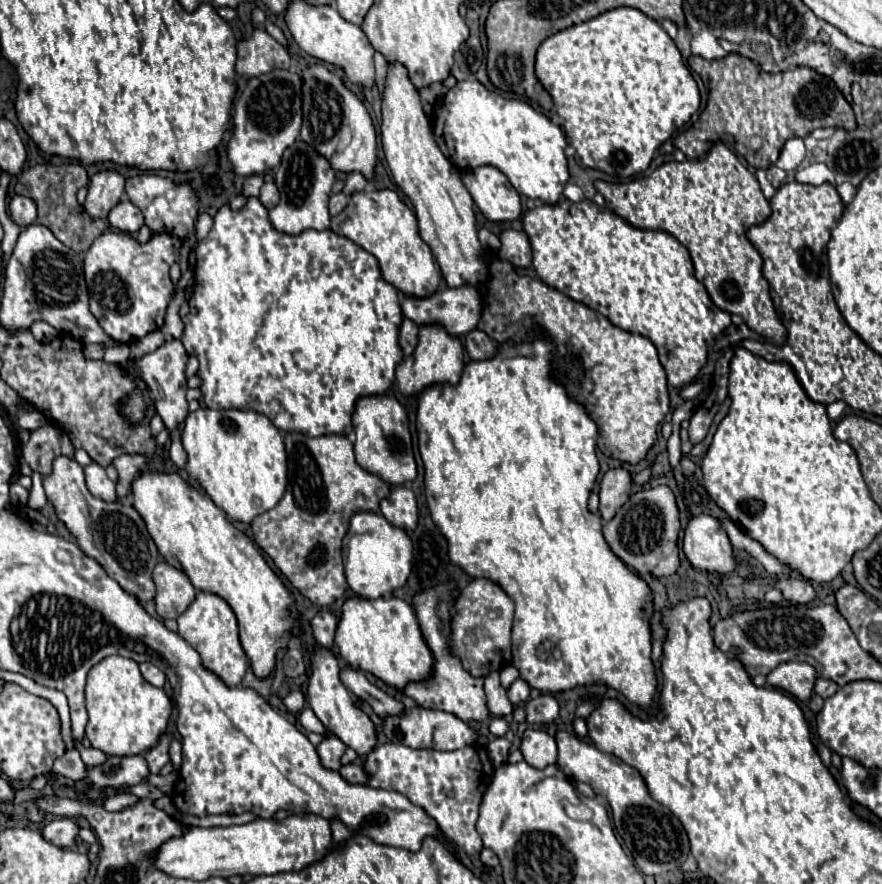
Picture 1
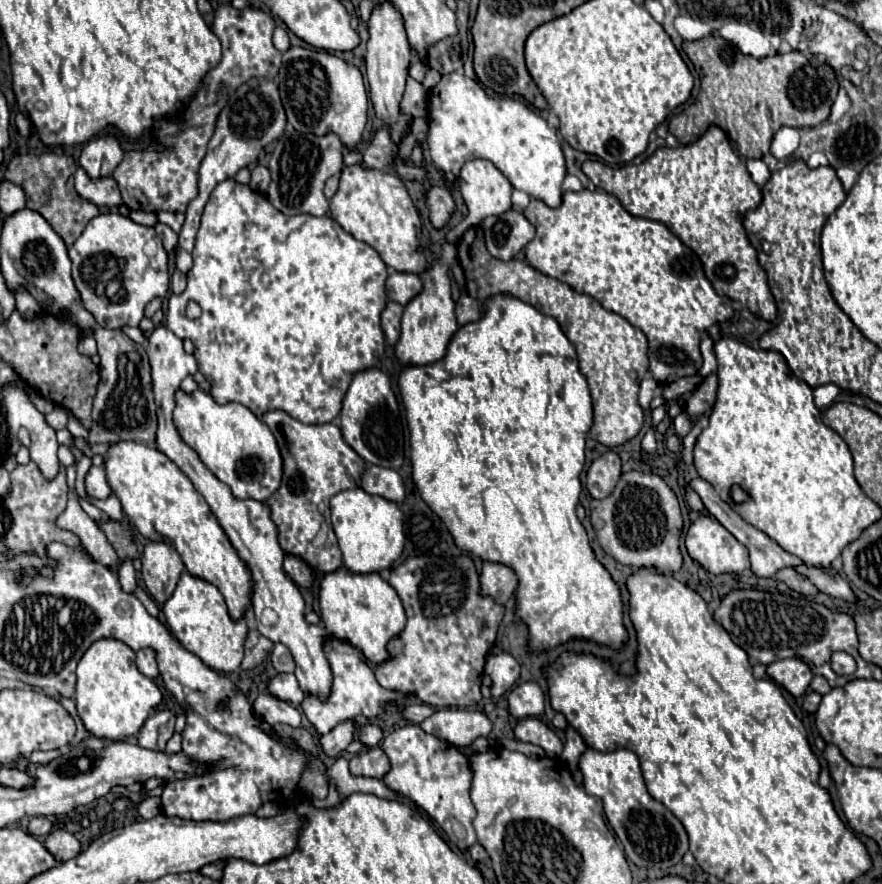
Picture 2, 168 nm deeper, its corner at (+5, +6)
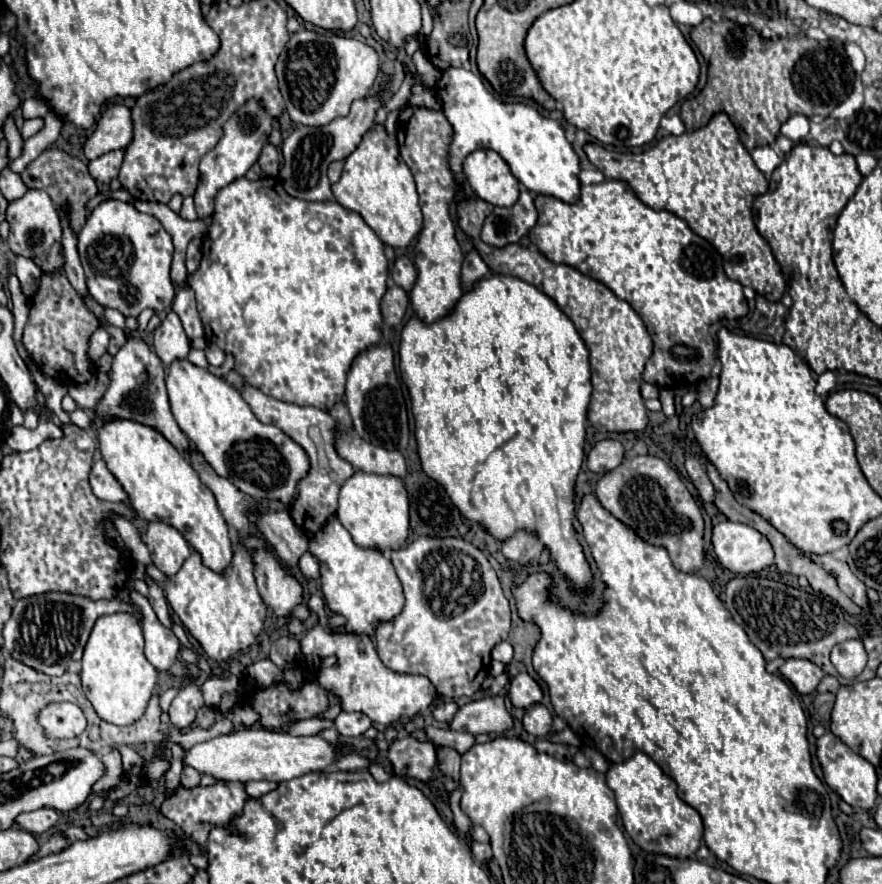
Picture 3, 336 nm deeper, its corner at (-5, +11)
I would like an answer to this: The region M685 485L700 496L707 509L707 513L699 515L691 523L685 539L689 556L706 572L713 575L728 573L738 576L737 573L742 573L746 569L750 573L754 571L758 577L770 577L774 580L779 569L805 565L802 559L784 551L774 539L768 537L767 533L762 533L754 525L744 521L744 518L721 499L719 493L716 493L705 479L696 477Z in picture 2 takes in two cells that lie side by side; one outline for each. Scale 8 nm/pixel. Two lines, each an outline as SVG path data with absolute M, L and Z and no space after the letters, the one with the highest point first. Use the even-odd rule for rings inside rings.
M696 477L685 485L700 496L700 499L702 500L702 503L704 503L707 513L709 513L710 516L718 519L718 522L728 529L740 543L746 545L750 555L750 573L754 571L758 577L770 577L771 580L774 580L775 574L779 569L795 568L805 565L802 559L784 551L774 539L768 537L767 533L762 533L762 531L756 529L754 525L750 525L750 523L744 521L744 518L741 517L739 513L736 513L736 510L732 509L731 505L728 505L728 503L721 499L719 493L716 493L712 485L707 483L705 479Z
M709 513L701 514L693 521L685 539L686 549L696 565L702 566L706 572L713 575L723 573L738 576L744 569L750 571L750 555L746 545L740 543L728 529L723 527L718 519Z

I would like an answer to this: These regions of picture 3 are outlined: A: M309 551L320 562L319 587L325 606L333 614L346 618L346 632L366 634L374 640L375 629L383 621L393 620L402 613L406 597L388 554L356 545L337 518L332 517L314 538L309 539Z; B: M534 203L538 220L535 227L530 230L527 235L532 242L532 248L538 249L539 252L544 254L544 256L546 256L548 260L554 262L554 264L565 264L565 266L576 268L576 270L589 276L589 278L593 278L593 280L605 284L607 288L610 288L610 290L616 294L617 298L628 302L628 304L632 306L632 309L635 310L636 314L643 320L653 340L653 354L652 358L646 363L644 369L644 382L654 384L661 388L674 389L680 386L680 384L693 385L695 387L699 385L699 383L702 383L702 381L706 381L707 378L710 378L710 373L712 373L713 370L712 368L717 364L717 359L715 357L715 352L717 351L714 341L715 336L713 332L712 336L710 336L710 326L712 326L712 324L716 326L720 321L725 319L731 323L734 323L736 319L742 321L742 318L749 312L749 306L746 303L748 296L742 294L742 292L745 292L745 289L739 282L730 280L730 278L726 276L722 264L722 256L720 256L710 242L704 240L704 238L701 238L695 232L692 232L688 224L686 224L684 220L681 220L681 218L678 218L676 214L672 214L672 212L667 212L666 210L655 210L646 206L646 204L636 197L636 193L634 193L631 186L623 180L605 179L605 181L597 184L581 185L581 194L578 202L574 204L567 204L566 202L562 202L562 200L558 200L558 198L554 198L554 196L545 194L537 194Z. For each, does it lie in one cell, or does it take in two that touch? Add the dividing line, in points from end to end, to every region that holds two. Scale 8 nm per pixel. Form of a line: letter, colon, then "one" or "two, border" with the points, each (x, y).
A: one
B: one

